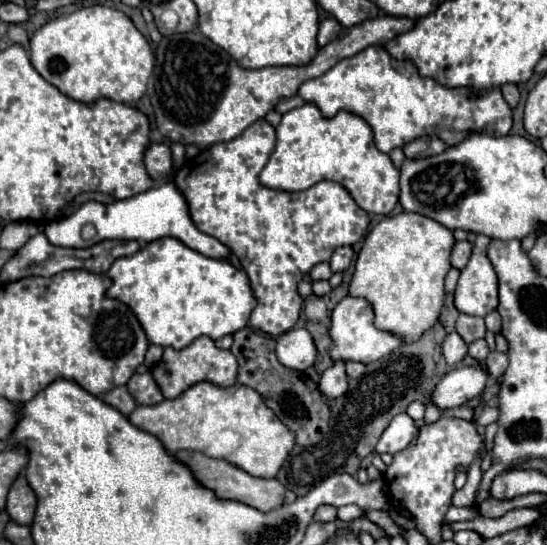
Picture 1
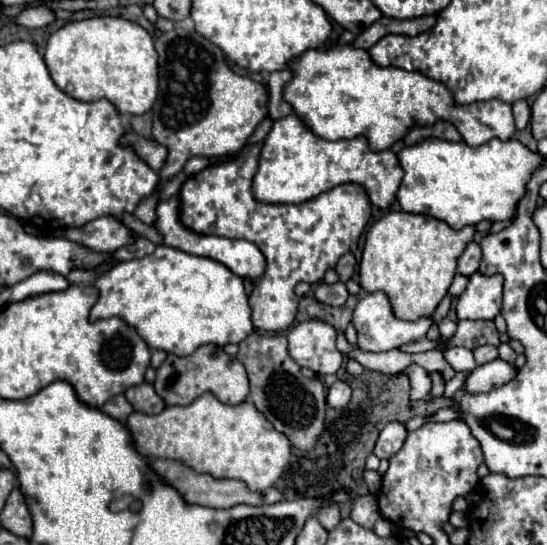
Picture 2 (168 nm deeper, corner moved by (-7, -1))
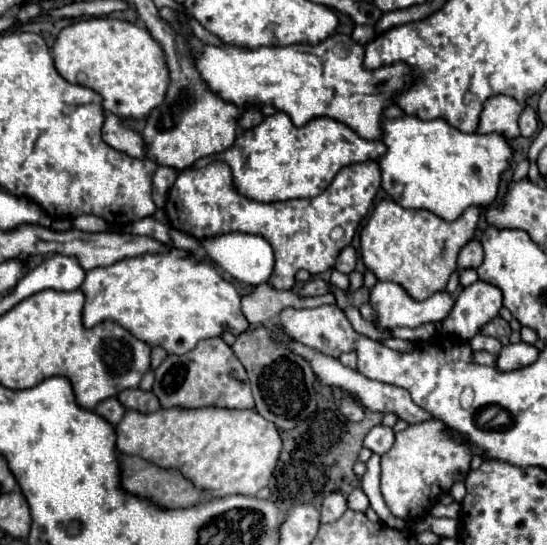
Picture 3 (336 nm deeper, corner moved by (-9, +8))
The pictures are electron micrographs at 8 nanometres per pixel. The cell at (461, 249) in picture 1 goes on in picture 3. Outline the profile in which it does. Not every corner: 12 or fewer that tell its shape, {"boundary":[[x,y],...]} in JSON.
{"boundary":[[467,242],[459,252],[459,268],[477,268],[483,246]]}

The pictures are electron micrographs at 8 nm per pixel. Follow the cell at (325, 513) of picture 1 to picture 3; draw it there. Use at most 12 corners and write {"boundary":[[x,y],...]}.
{"boundary":[[341,492],[325,496],[321,522],[335,522],[347,510]]}

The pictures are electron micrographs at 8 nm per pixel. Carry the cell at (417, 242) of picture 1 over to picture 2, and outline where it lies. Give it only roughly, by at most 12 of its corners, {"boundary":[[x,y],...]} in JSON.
{"boundary":[[389,211],[365,235],[367,293],[429,317],[475,227]]}

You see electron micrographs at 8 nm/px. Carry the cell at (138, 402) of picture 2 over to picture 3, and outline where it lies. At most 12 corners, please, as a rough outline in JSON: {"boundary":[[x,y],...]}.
{"boundary":[[123,390],[121,404],[129,410],[155,412],[161,408],[153,392]]}

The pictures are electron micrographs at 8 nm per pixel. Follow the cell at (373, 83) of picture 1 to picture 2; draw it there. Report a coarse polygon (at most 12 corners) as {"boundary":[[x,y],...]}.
{"boundary":[[353,45],[289,61],[283,101],[323,139],[389,149],[453,123],[471,147],[515,133],[509,103],[455,105],[419,71]]}

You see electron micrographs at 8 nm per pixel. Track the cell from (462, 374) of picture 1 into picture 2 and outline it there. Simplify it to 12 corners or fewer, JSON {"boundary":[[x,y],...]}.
{"boundary":[[503,359],[475,367],[467,377],[469,393],[505,385],[517,369]]}

